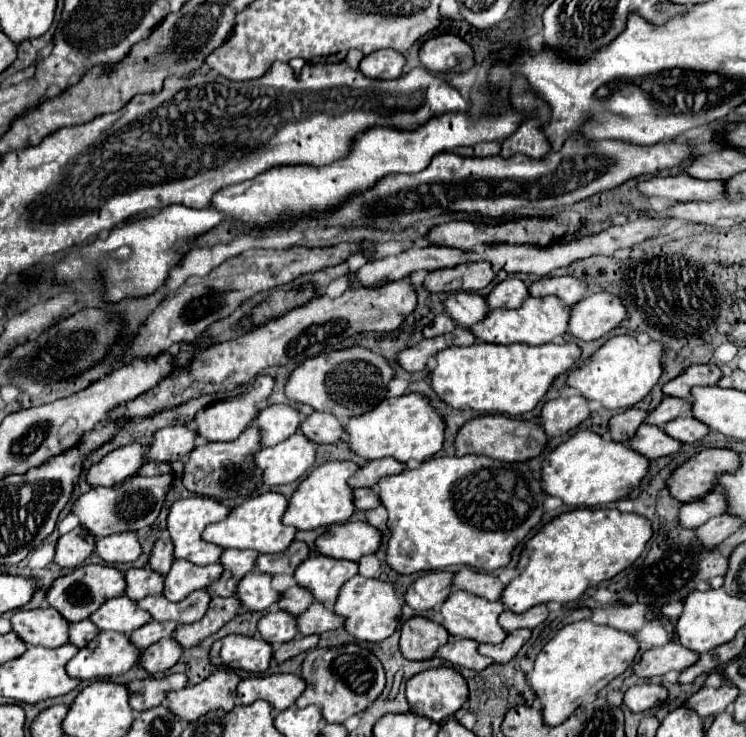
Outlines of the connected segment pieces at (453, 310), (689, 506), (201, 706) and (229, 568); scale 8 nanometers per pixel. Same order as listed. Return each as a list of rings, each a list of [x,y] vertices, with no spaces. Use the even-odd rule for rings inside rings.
[[[458,291],[458,293],[452,293],[446,303],[444,303],[446,311],[454,317],[454,321],[462,327],[470,327],[470,325],[476,325],[480,321],[486,319],[488,315],[488,303],[482,295],[478,293],[464,293],[464,291]]]
[[[708,493],[696,501],[690,501],[682,507],[680,513],[680,521],[682,525],[686,525],[688,529],[696,529],[698,525],[706,523],[710,517],[718,517],[722,513],[726,513],[728,507],[728,499],[724,493]]]
[[[214,671],[198,685],[188,685],[180,691],[168,693],[168,705],[172,713],[186,721],[196,721],[200,715],[216,709],[230,711],[236,705],[236,687],[242,679],[230,671]]]
[[[226,549],[222,553],[220,563],[224,565],[222,579],[218,579],[214,585],[208,587],[212,597],[234,597],[238,583],[242,581],[244,575],[256,569],[256,559],[258,551],[240,551],[240,549]]]

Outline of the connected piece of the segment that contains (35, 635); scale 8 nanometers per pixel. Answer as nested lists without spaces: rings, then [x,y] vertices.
[[[52,607],[16,611],[12,617],[12,631],[28,645],[60,647],[68,643],[70,623]]]

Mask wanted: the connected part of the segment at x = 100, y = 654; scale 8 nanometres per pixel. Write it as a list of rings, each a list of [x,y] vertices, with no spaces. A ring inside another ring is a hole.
[[[100,631],[98,637],[68,661],[66,671],[78,679],[122,675],[140,661],[140,655],[142,649],[138,649],[126,633]]]

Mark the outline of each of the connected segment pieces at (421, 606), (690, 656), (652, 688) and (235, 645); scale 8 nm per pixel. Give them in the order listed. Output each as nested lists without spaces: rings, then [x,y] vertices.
[[[432,571],[418,577],[406,589],[406,605],[414,611],[430,611],[440,607],[452,591],[452,571]]]
[[[668,643],[664,647],[654,647],[646,651],[640,659],[640,663],[634,665],[634,673],[644,679],[662,677],[668,671],[684,671],[698,661],[698,653],[684,649],[680,643]]]
[[[640,683],[640,685],[630,687],[624,693],[624,703],[634,713],[644,713],[650,709],[656,709],[666,699],[668,699],[668,689],[664,685],[656,685],[656,683]]]
[[[226,635],[222,639],[220,657],[230,669],[246,669],[250,673],[264,673],[270,667],[274,649],[262,637]]]

